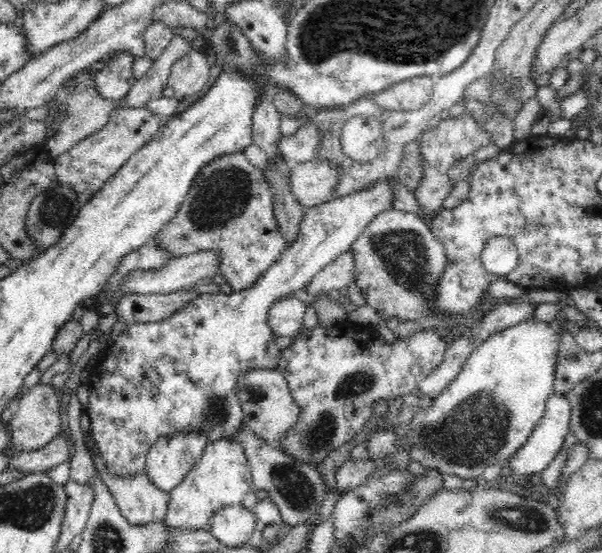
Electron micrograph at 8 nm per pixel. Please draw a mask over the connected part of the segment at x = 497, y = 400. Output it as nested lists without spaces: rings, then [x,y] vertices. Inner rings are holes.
[[[556,316],[549,322],[537,321],[535,319],[521,321],[516,325],[490,335],[467,357],[459,374],[457,374],[457,376],[455,376],[455,378],[447,385],[447,388],[432,398],[432,405],[427,409],[419,408],[419,412],[417,412],[413,420],[409,422],[409,426],[397,426],[395,418],[393,419],[391,426],[383,427],[382,422],[380,422],[381,416],[377,419],[375,426],[373,426],[371,430],[367,430],[367,435],[364,434],[365,440],[363,440],[363,442],[365,442],[367,456],[369,456],[368,458],[370,460],[379,460],[379,458],[383,458],[383,456],[388,456],[389,460],[392,460],[393,454],[399,452],[399,449],[397,448],[408,448],[408,446],[411,446],[410,455],[415,462],[420,462],[427,468],[437,469],[442,474],[455,474],[455,476],[459,476],[459,478],[462,479],[477,479],[483,474],[483,471],[487,466],[497,464],[500,460],[508,460],[515,454],[515,452],[518,452],[519,448],[521,448],[527,440],[529,440],[529,436],[531,436],[533,429],[543,419],[547,398],[555,394],[553,383],[558,357],[558,338],[563,331],[572,331],[572,333],[574,333],[575,330],[569,328],[564,320],[560,320],[560,318]],[[400,428],[404,429],[405,434],[401,435],[401,433],[399,433]]]

